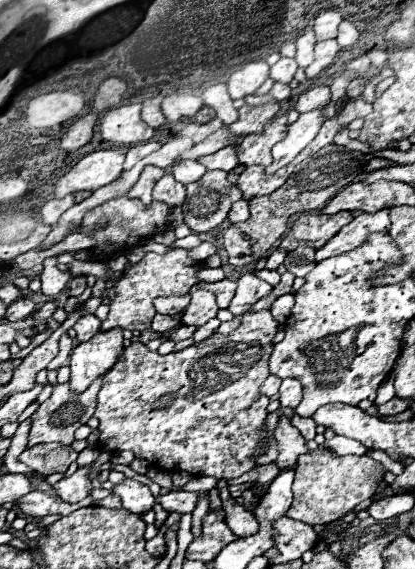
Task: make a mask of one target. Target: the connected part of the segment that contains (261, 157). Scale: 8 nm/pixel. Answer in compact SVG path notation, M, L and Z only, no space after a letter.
M277 120L269 122L261 134L245 136L237 148L237 160L243 166L269 166L273 162L271 148L283 140L287 134L287 124L281 124Z

